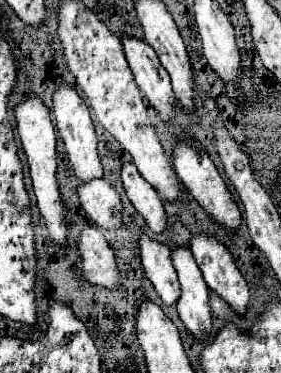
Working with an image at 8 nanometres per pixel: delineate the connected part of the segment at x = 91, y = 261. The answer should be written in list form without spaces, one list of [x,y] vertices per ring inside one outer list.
[[[90,224],[84,226],[80,242],[78,242],[84,276],[90,284],[98,284],[104,288],[118,288],[120,284],[120,270],[114,260],[114,250],[108,246],[102,232]]]

